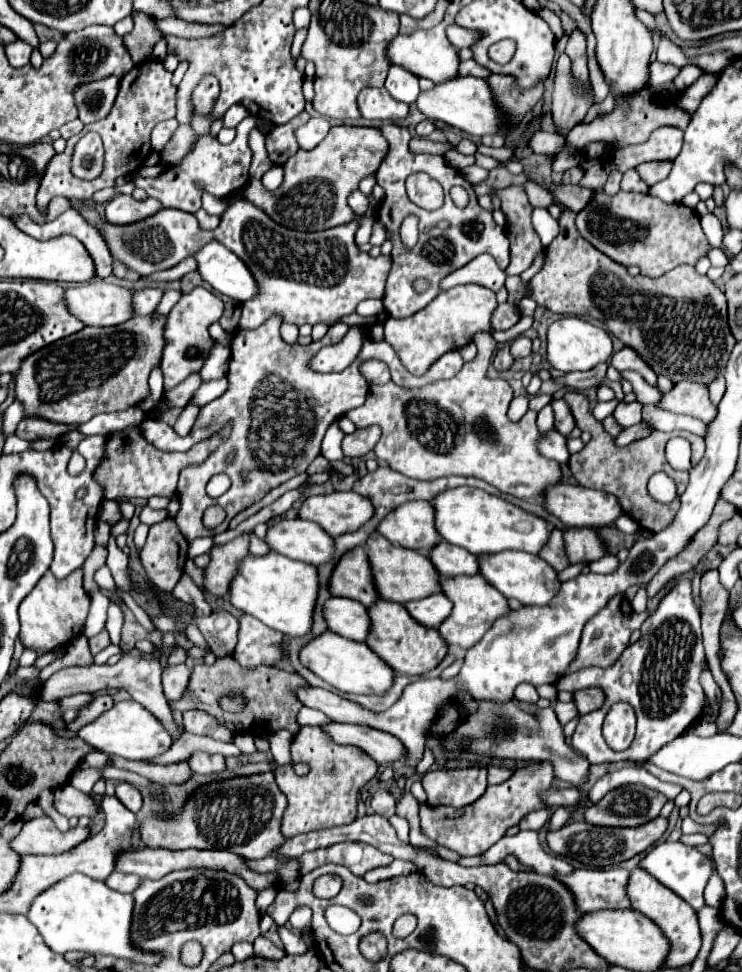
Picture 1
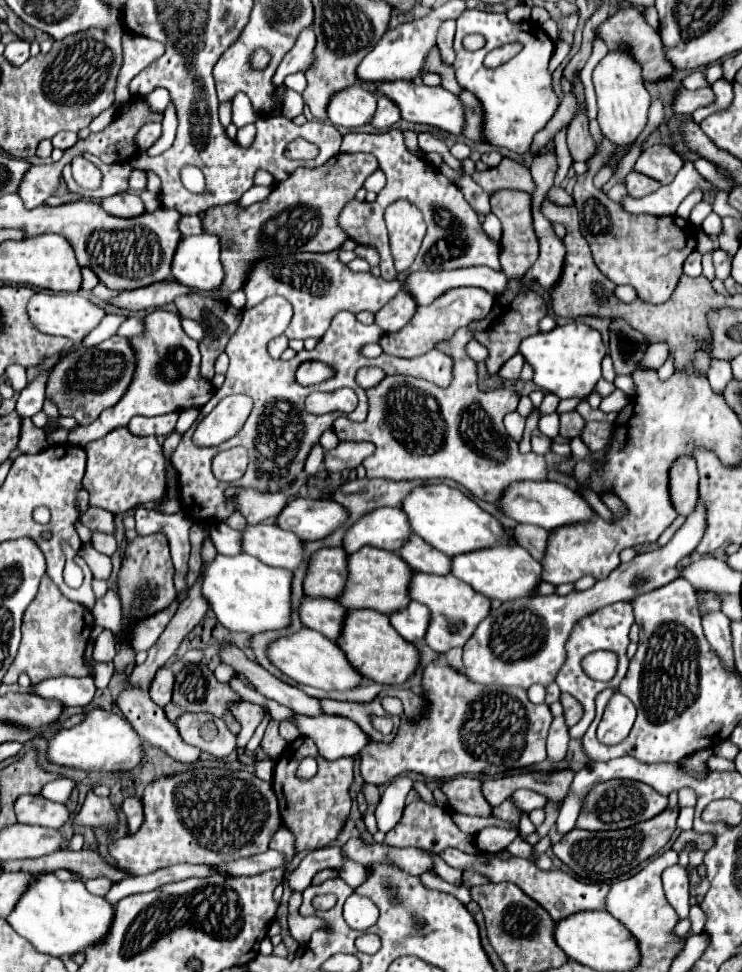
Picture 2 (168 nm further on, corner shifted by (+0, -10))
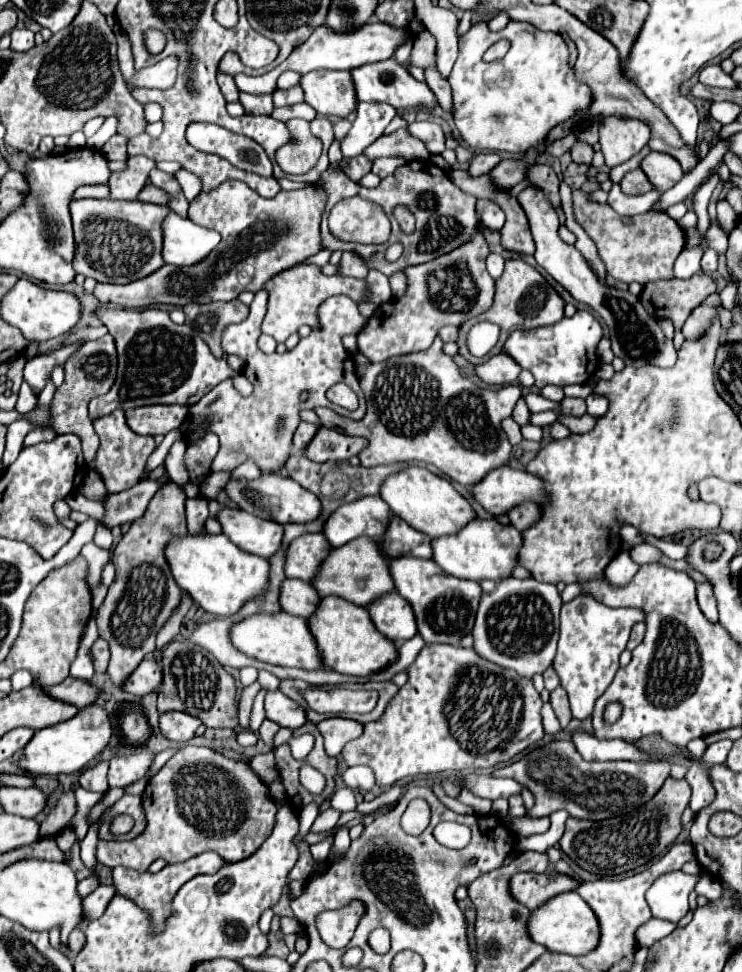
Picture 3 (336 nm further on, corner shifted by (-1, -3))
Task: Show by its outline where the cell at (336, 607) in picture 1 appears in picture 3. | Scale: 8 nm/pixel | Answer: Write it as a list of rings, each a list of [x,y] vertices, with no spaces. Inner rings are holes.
[[[285,579],[281,585],[281,607],[285,613],[309,619],[313,611],[317,611],[319,601],[321,597],[311,583],[299,579]]]

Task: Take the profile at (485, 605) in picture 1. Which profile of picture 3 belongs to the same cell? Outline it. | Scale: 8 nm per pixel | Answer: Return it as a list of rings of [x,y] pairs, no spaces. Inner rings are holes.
[[[401,557],[401,559],[393,559],[389,567],[397,593],[405,597],[415,611],[417,629],[419,635],[425,639],[425,643],[459,645],[459,641],[467,633],[471,633],[475,613],[483,595],[479,583],[447,575],[441,571],[441,567],[437,567],[435,561],[425,561],[425,559]]]

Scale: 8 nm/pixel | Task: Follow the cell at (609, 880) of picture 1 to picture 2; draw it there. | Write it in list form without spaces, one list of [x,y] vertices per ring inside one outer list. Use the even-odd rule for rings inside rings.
[[[444,850],[440,854],[440,858],[450,864],[452,868],[458,868],[458,870],[476,870],[480,874],[486,874],[490,876],[492,882],[512,882],[516,884],[526,896],[530,896],[534,902],[538,902],[550,916],[552,920],[560,920],[560,918],[566,918],[568,914],[574,914],[574,912],[580,912],[580,910],[604,910],[604,898],[608,894],[608,884],[584,884],[576,878],[572,878],[570,874],[562,872],[562,870],[540,870],[536,868],[534,864],[530,864],[526,858],[516,858],[512,856],[510,860],[490,860],[488,864],[484,864],[482,856],[480,854],[464,854],[460,850]]]

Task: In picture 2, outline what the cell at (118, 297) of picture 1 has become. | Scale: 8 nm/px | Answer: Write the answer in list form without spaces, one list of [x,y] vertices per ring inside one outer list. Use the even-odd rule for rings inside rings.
[[[38,292],[30,298],[26,310],[28,310],[28,318],[30,318],[32,326],[38,332],[50,334],[50,336],[64,336],[64,338],[70,338],[72,342],[80,342],[80,338],[86,338],[88,332],[98,326],[100,318],[104,318],[104,310],[94,306],[88,298],[84,298],[80,294],[44,294],[44,292]]]

